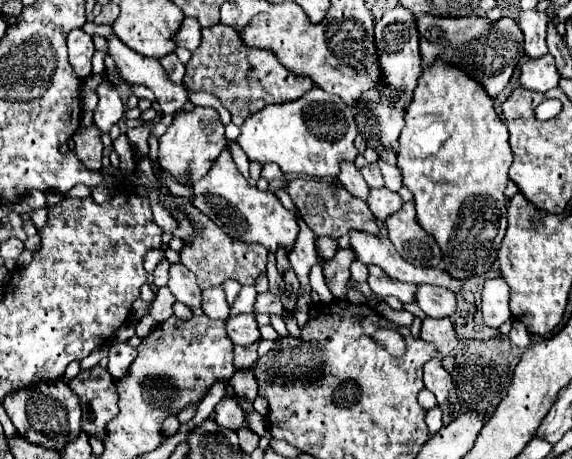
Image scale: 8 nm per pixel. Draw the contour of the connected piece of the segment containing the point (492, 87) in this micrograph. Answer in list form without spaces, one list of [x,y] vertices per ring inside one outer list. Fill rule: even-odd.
[[[417,16],[417,30],[421,36],[421,58],[423,64],[431,64],[437,56],[461,66],[475,80],[483,84],[487,94],[495,98],[511,80],[513,68],[523,56],[523,32],[511,18],[489,22],[481,16],[465,18],[439,18],[439,16]]]

